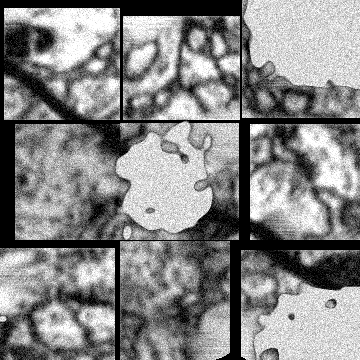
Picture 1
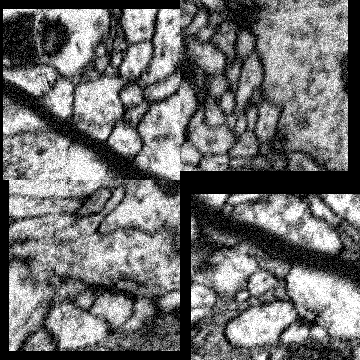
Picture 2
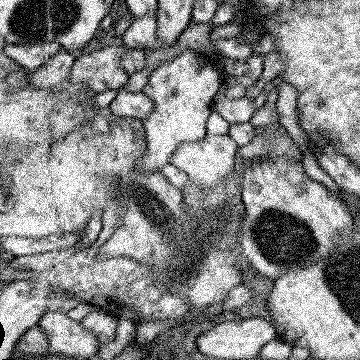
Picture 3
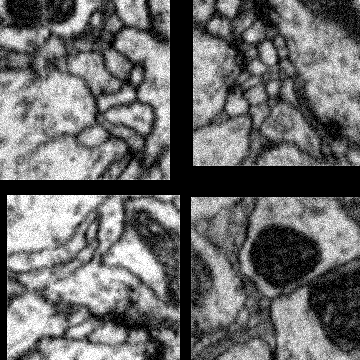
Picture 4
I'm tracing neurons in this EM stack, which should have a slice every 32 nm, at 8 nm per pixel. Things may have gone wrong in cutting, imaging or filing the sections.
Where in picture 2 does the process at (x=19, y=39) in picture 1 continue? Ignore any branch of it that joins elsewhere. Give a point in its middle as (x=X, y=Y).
(x=47, y=21)

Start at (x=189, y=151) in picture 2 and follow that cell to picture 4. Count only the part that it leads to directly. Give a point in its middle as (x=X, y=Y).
(x=235, y=106)

